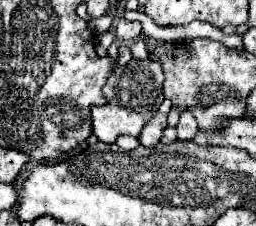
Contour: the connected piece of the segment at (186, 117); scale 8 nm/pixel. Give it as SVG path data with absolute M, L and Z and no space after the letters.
M189 111L181 113L179 125L177 125L177 137L181 141L189 141L191 137L195 137L195 133L197 133L197 121L193 119L193 115Z

